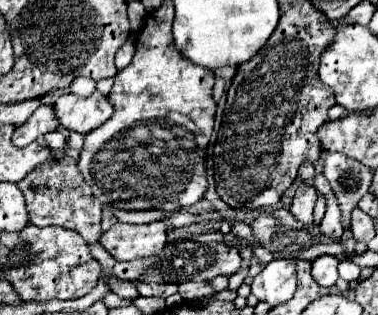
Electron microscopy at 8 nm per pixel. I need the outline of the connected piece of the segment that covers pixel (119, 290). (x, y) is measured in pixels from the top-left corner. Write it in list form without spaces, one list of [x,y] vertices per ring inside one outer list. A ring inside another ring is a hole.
[[[107,273],[107,285],[119,297],[125,297],[125,299],[137,299],[139,297],[137,287],[135,287],[133,281],[121,281],[117,277],[111,277],[111,273]]]

